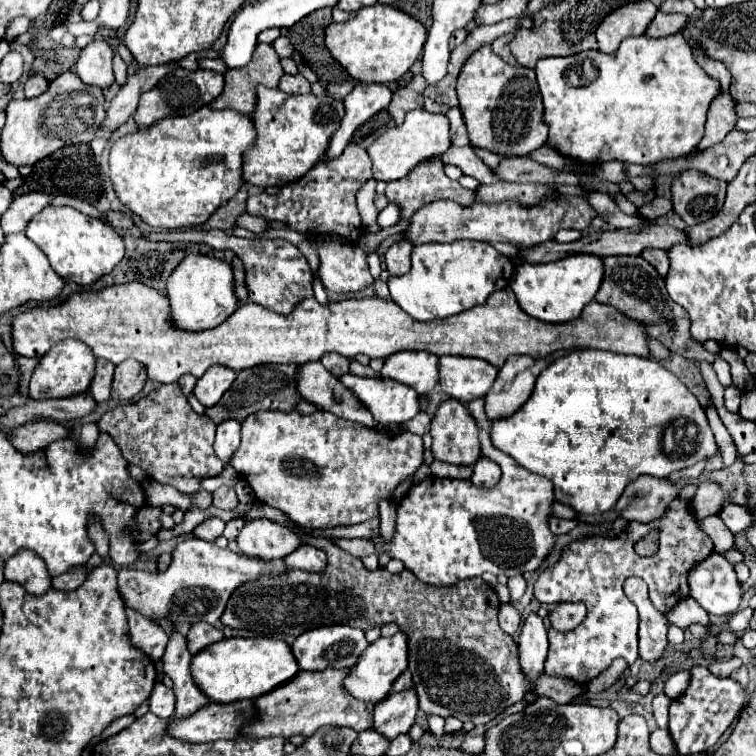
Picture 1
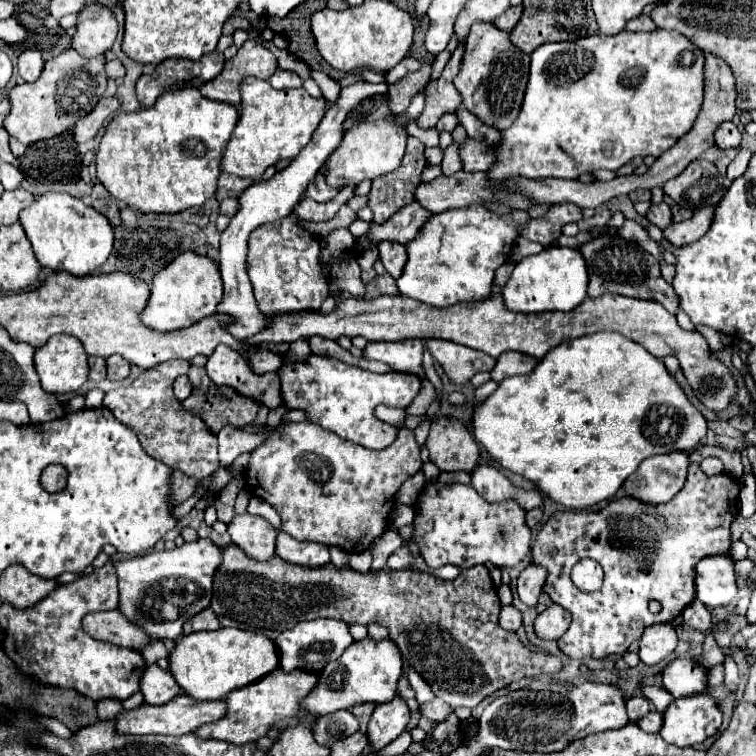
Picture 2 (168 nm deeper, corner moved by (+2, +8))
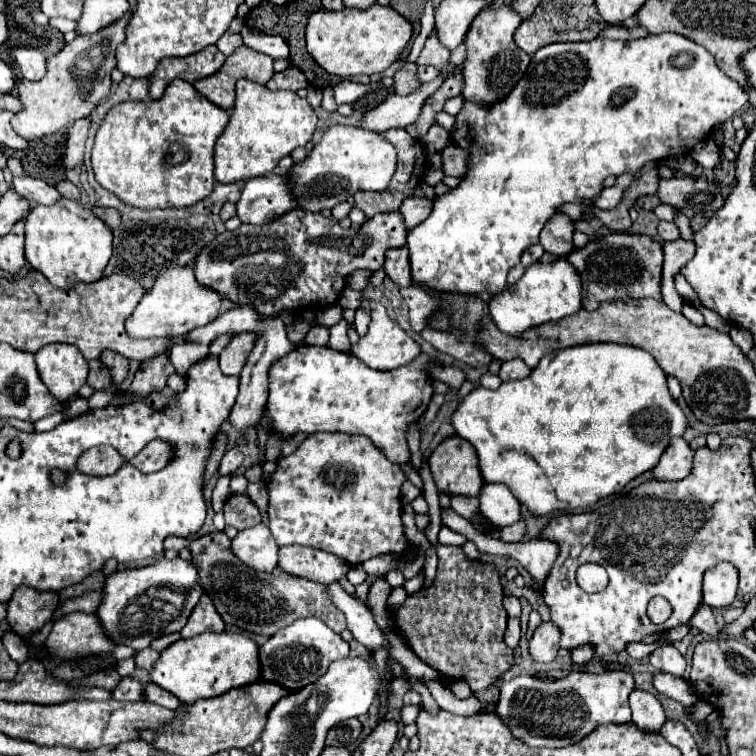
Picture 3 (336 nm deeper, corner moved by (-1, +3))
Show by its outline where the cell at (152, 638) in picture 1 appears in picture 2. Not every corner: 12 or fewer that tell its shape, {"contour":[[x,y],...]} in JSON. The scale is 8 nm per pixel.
{"contour":[[117,611],[85,615],[93,639],[137,649],[149,641]]}

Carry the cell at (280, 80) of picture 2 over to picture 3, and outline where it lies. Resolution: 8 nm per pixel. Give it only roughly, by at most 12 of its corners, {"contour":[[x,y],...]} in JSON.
{"contour":[[290,66],[268,80],[270,90],[308,88],[302,70]]}

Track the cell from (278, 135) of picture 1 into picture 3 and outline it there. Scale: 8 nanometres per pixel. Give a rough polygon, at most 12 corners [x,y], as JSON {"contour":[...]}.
{"contour":[[238,80],[214,148],[222,184],[272,172],[318,116],[296,92]]}

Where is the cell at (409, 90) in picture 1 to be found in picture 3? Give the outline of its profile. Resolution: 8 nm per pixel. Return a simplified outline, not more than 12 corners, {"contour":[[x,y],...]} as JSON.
{"contour":[[416,64],[394,74],[394,92],[412,94],[420,86]]}

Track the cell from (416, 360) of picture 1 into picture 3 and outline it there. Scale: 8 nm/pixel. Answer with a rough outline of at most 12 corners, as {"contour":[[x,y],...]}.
{"contour":[[382,304],[352,354],[374,370],[410,364],[420,346]]}

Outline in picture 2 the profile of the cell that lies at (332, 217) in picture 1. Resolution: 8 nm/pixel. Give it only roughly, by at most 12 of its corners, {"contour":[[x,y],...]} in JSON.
{"contour":[[317,173],[305,195],[315,201],[333,199],[339,189],[329,187]]}

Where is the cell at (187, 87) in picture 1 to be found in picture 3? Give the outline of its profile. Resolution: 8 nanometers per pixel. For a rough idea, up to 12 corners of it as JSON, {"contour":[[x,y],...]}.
{"contour":[[216,46],[194,58],[164,58],[150,78],[148,94],[162,98],[176,78],[208,78],[226,56]]}

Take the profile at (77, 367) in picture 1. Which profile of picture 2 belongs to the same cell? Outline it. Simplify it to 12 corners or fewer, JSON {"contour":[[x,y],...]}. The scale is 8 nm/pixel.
{"contour":[[53,335],[35,351],[47,393],[69,395],[87,381],[79,339]]}

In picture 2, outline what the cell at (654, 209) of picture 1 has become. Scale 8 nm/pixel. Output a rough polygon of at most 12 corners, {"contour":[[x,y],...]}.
{"contour":[[667,203],[653,205],[647,219],[667,229],[671,225],[671,209]]}

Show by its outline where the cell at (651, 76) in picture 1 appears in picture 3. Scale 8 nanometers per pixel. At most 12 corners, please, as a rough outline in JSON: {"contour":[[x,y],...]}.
{"contour":[[662,32],[534,52],[466,102],[412,282],[506,288],[556,208],[690,152],[748,94]]}

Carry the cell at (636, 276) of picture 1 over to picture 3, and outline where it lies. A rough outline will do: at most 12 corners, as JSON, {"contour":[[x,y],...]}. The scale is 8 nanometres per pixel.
{"contour":[[608,234],[568,260],[586,310],[628,298],[662,300],[662,246]]}

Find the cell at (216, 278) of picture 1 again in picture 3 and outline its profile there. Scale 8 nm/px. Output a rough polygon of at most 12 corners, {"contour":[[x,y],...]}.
{"contour":[[194,270],[160,274],[126,322],[132,338],[182,338],[220,314]]}

